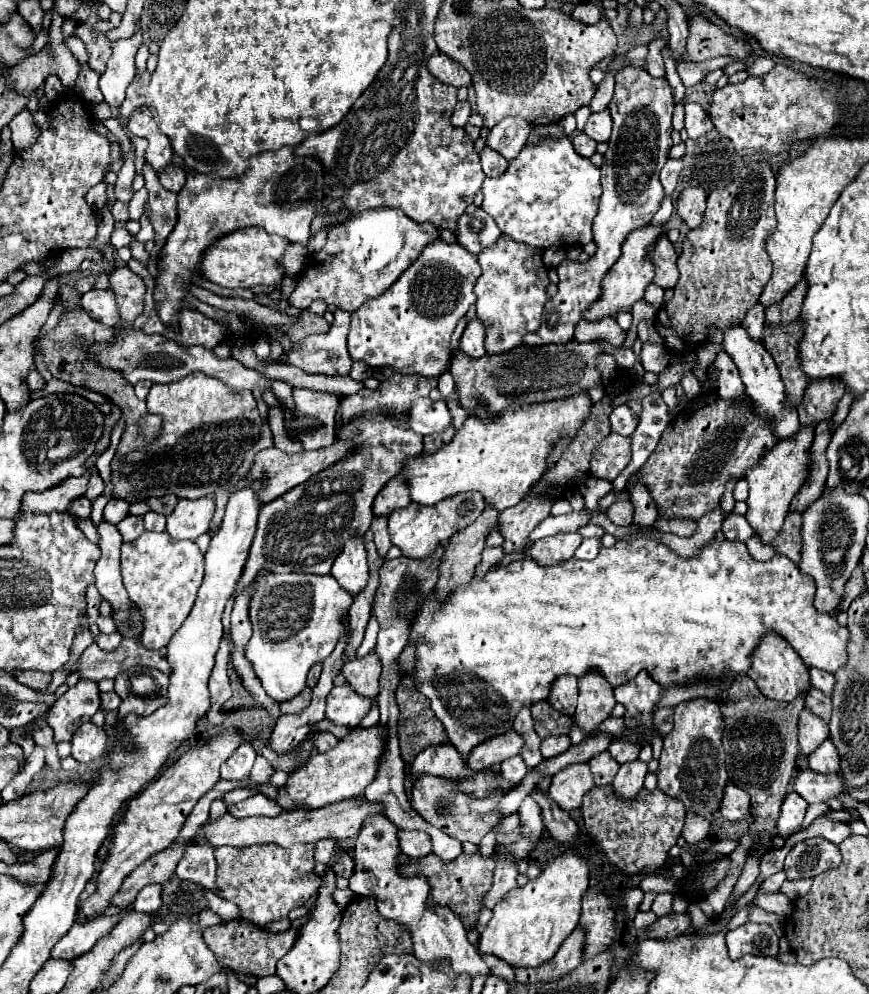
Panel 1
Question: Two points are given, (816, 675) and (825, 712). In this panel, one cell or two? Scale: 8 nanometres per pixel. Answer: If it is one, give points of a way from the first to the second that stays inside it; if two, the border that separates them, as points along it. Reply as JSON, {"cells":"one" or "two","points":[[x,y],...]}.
{"cells":"two","points":[[812,687],[815,687],[817,690],[821,690],[821,692],[826,697],[832,699]]}

